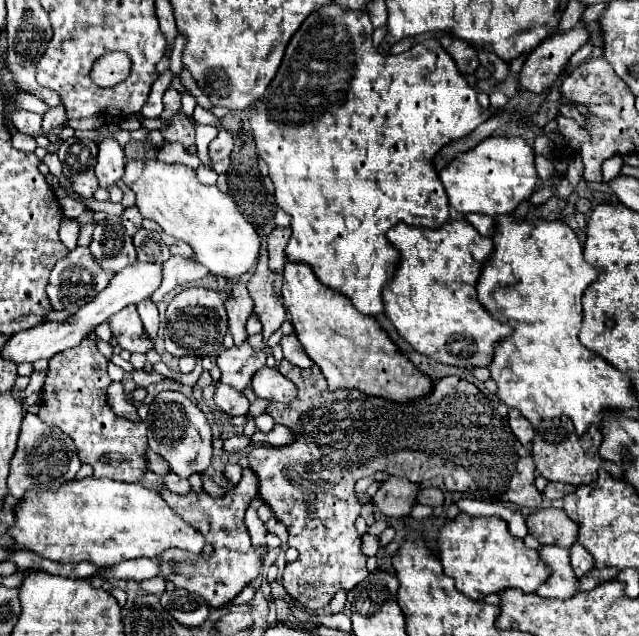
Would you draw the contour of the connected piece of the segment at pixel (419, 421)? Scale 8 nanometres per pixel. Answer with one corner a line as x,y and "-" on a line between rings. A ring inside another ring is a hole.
282,360
278,370
296,384
298,398
290,406
268,406
268,414
276,424
284,424
292,430
294,442
284,448
286,454
252,450
248,454
248,462
258,476
260,498
286,526
290,534
288,546
294,546
300,552
296,562
286,564
282,586
306,610
324,608
326,604
330,604
338,590
352,590
368,576
366,556
360,550
362,536
354,528
354,520
360,516
360,502
356,498
354,484
364,476
372,476
374,472
382,470
392,476
404,476
414,484
442,476
446,490
450,492
470,492
474,496
484,496
486,500
490,498
526,508
542,508
540,492
534,486
532,452
514,438
508,426
506,404
502,400
486,396
478,390
476,384
468,382
466,378
442,378
434,382
434,390
422,402
398,406
396,402
382,402
380,398
370,398
356,390
340,390
332,396
318,366
312,366
310,370
298,370
296,366
290,366
290,362
-
330,402
336,402
336,410
324,412
-
306,506
316,506
316,518
308,518

